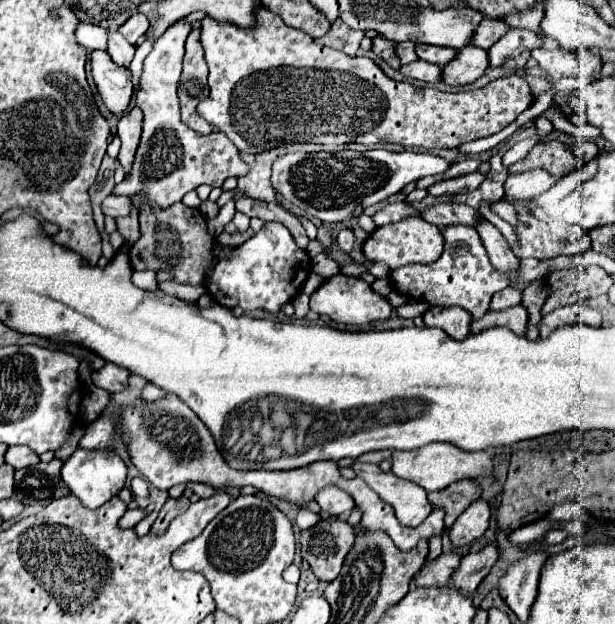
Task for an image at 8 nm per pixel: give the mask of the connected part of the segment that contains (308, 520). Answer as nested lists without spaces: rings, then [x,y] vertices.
[[[301,509],[299,515],[297,515],[297,519],[295,519],[295,523],[301,529],[311,529],[311,527],[315,527],[319,523],[319,515],[313,513],[313,511],[309,511],[309,509]]]

